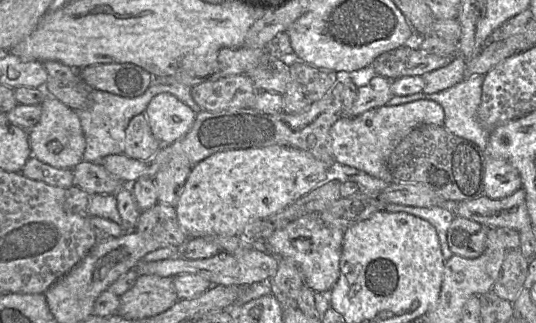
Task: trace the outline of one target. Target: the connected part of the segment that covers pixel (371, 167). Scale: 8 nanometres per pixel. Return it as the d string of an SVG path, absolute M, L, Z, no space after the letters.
M426 99L397 106L381 106L358 116L343 115L330 129L334 159L341 165L349 165L391 183L394 178L388 168L388 159L395 147L414 128L425 124L443 126L444 118L442 106Z

